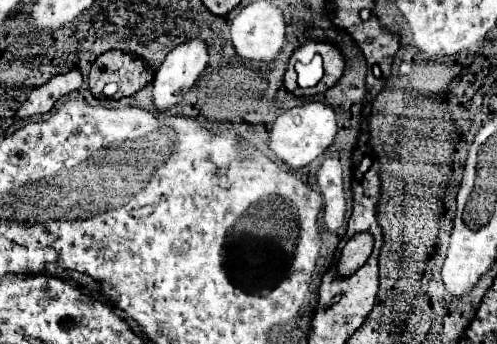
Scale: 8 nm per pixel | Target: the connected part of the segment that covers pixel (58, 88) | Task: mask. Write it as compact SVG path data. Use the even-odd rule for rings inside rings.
M73 68L65 74L57 74L51 80L47 80L43 86L39 86L31 92L31 96L21 104L17 116L19 118L29 118L29 116L45 114L55 106L55 102L61 96L81 88L81 84L83 84L83 74L77 68Z

